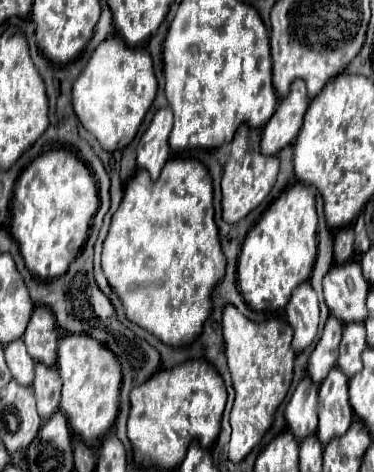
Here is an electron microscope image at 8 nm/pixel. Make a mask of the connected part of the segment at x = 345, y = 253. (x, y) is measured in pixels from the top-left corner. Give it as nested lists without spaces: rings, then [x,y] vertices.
[[[342,227],[334,235],[334,263],[346,263],[352,257],[352,245],[354,245],[354,231],[352,227]]]

